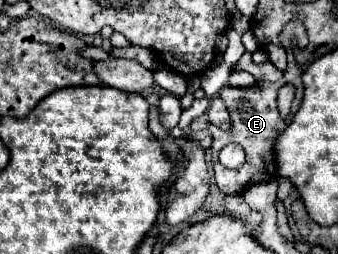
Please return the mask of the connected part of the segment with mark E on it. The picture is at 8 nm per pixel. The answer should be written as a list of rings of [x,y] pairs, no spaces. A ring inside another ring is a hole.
[[[289,21],[283,31],[279,33],[279,39],[282,46],[287,51],[287,68],[284,71],[283,77],[277,83],[255,83],[251,87],[243,87],[243,89],[235,89],[235,87],[223,87],[219,91],[219,97],[223,99],[223,103],[227,105],[227,111],[231,115],[231,133],[217,129],[215,125],[209,127],[211,137],[213,137],[213,145],[211,145],[211,161],[213,161],[213,171],[215,171],[215,183],[217,187],[227,193],[227,195],[235,195],[237,191],[243,191],[259,181],[271,181],[277,179],[277,165],[275,165],[275,157],[273,157],[273,145],[275,139],[279,137],[279,133],[291,123],[295,111],[299,109],[301,97],[303,97],[303,83],[301,83],[301,75],[303,69],[295,63],[293,57],[292,41],[296,40],[297,47],[304,49],[309,43],[305,26],[301,21]],[[283,85],[293,85],[295,87],[295,99],[291,105],[291,113],[287,117],[281,117],[279,109],[277,109],[277,91]],[[229,143],[237,143],[243,147],[245,151],[245,165],[241,165],[239,169],[225,169],[219,163],[219,151],[229,145]]]

